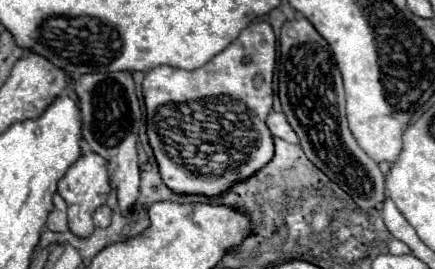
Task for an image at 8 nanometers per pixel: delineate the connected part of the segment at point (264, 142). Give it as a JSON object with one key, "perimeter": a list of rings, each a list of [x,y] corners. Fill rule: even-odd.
{"perimeter":[[[252,22],[240,36],[208,64],[198,70],[180,70],[172,66],[152,68],[144,82],[142,94],[146,104],[146,134],[154,152],[160,176],[164,184],[176,194],[198,194],[216,198],[226,194],[236,182],[242,182],[264,168],[274,156],[274,140],[266,126],[268,112],[272,110],[272,76],[276,64],[276,36],[268,22]],[[204,148],[224,148],[228,160],[216,160],[216,156],[204,158]]]}

